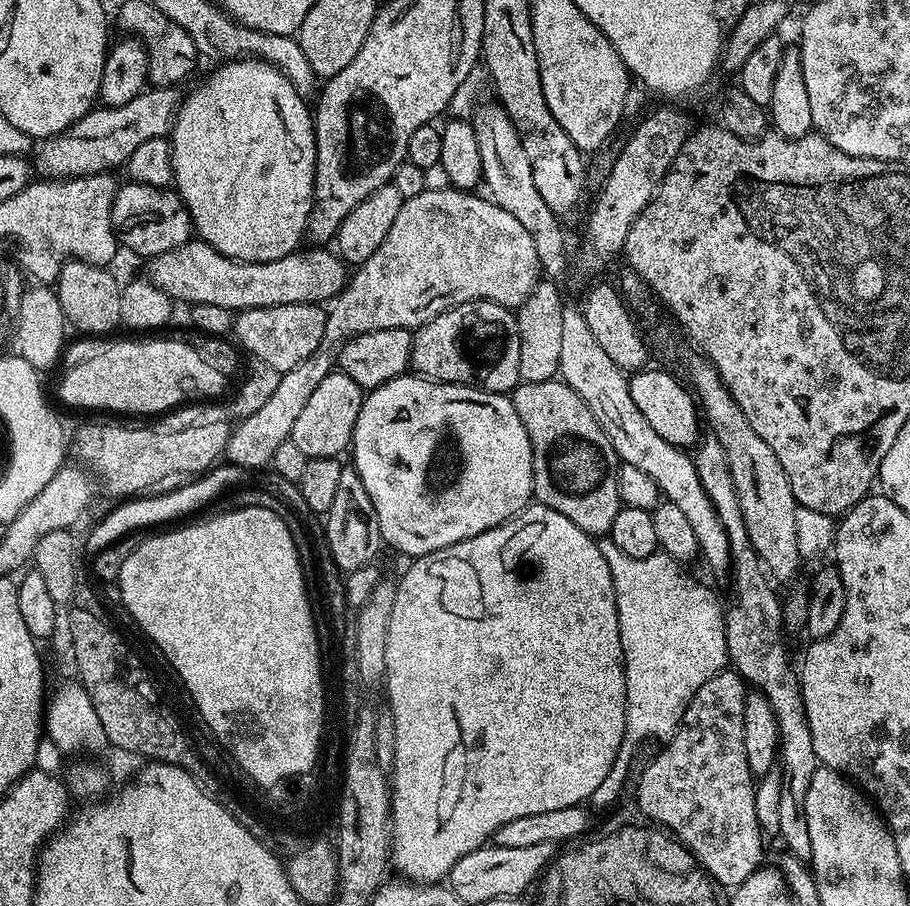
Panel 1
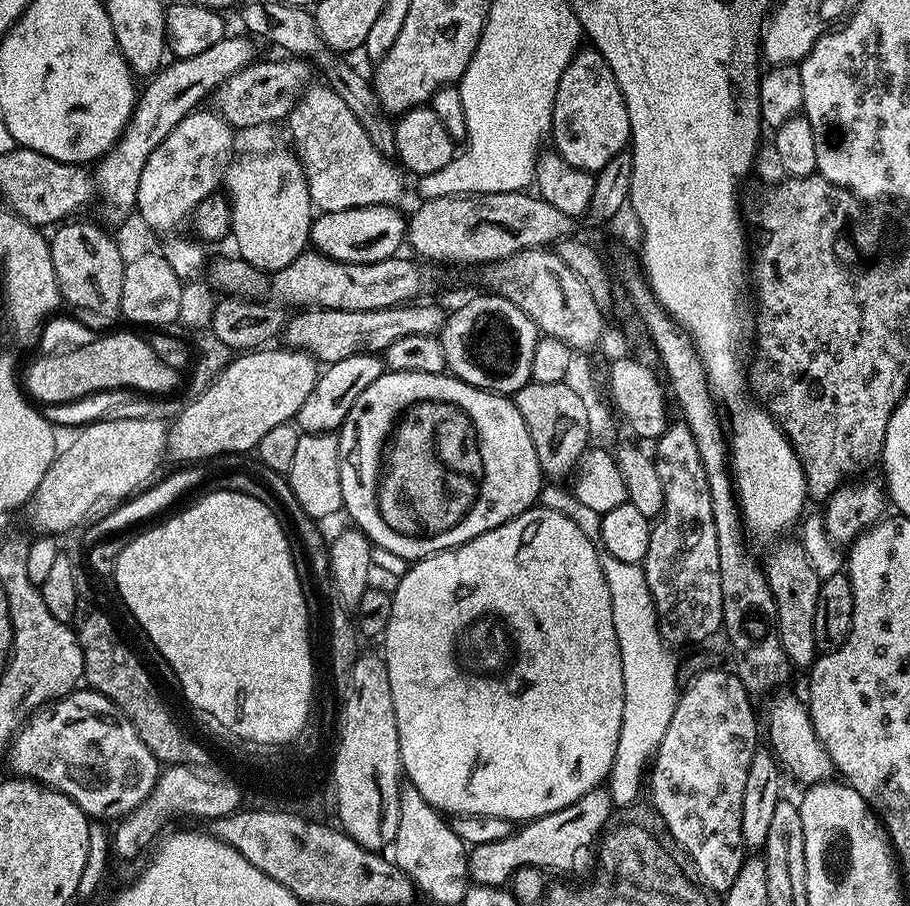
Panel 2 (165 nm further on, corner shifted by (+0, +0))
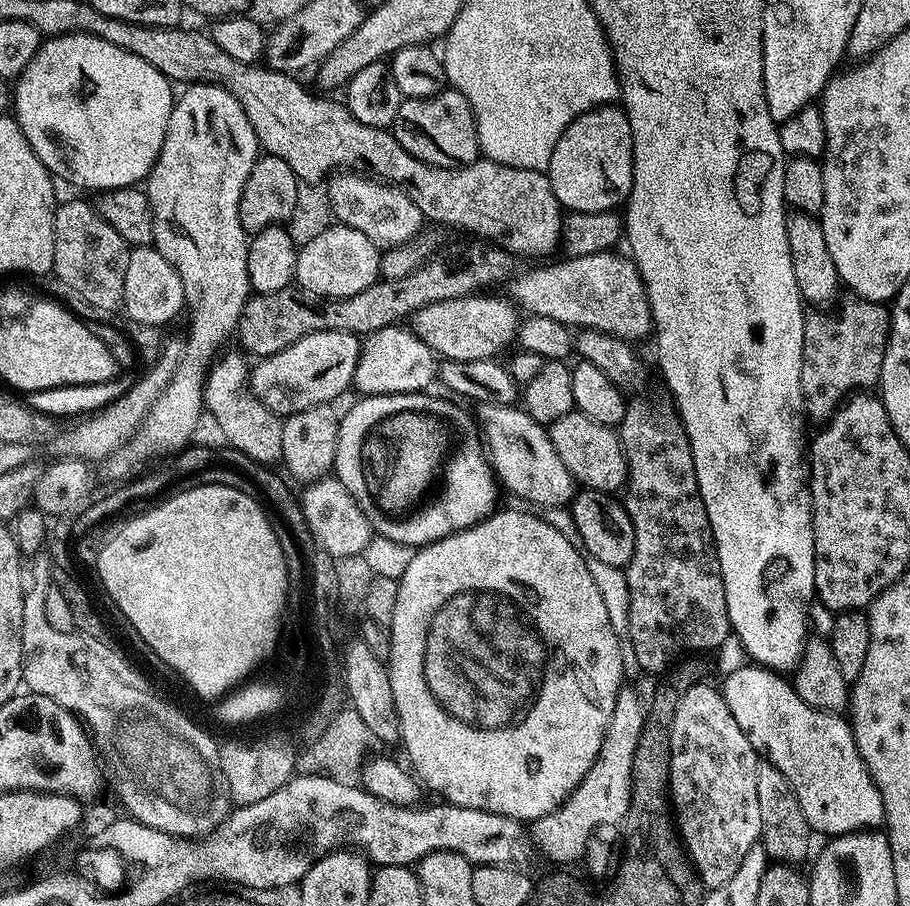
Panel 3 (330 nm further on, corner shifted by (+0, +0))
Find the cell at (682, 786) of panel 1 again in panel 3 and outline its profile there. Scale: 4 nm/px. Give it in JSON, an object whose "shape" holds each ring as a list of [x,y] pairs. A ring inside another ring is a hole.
{"shape":[[[701,682],[687,688],[680,695],[678,710],[674,710],[674,722],[670,730],[668,786],[678,835],[688,859],[700,876],[700,883],[705,889],[711,890],[726,886],[726,882],[734,878],[738,866],[742,866],[742,858],[746,858],[746,850],[757,843],[760,837],[762,814],[758,814],[758,770],[762,760],[730,712],[723,691],[717,685],[715,688],[708,683]]]}

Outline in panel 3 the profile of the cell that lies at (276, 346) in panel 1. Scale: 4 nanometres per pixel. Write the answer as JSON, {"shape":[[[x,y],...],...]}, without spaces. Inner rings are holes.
{"shape":[[[471,294],[458,298],[446,298],[442,302],[430,302],[410,316],[410,331],[426,342],[433,354],[446,360],[472,362],[491,360],[502,345],[509,342],[518,328],[518,309],[511,299],[498,300],[494,296]]]}

